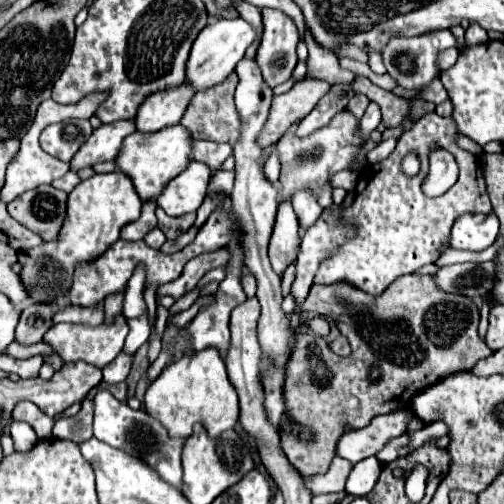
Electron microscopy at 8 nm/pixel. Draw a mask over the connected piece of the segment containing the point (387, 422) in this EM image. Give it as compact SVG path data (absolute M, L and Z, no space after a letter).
M396 411L388 415L376 415L370 425L356 429L352 433L346 433L338 443L338 455L348 461L362 461L366 457L372 457L376 447L374 445L386 445L390 439L400 437L406 433L404 423L408 423L406 411Z

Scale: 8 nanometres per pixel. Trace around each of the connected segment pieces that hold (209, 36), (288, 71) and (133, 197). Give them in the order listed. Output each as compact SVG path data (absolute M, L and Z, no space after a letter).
M222 19L222 21L212 21L194 41L190 57L186 61L186 83L194 91L204 91L210 87L220 85L236 67L236 63L244 57L248 45L254 41L256 31L250 27L244 19Z
M262 9L264 35L256 53L256 61L262 69L264 81L270 87L276 87L292 77L296 67L296 45L300 41L298 27L292 17L280 9Z
M120 171L94 175L78 183L68 195L66 217L58 237L54 241L40 243L40 247L18 251L18 263L22 265L20 281L28 289L28 297L32 299L32 303L56 305L58 297L68 295L72 287L74 269L80 263L98 259L112 243L116 243L120 239L120 229L132 219L138 219L140 209L142 199L136 195L132 181Z

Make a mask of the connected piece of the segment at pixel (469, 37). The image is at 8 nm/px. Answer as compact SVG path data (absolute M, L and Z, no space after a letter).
M470 23L470 27L466 29L466 43L468 45L488 43L488 35L486 35L486 31L478 23Z

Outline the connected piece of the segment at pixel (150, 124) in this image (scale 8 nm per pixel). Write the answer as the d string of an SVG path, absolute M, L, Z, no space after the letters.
M182 83L180 87L158 91L156 95L150 95L140 107L134 117L136 129L140 133L154 133L168 125L180 123L180 117L184 115L190 97L194 91Z

